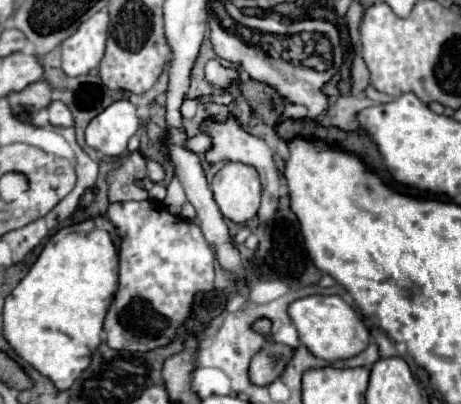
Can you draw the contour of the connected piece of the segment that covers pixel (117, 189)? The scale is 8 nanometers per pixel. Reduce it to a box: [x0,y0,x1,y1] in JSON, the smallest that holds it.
[108,152,148,202]

